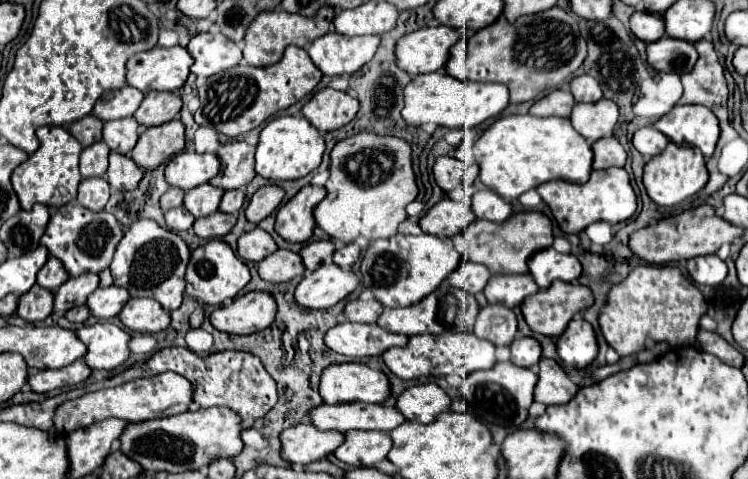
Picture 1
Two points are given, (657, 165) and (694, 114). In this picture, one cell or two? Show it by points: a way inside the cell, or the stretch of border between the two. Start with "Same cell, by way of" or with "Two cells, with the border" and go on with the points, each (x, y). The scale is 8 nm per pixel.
Two cells, with the border (671, 141), (679, 145), (690, 145), (698, 147), (701, 150), (701, 153), (705, 156), (706, 160)

